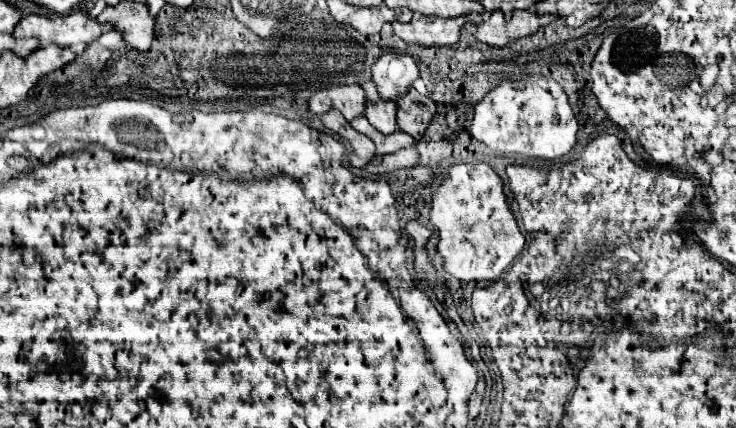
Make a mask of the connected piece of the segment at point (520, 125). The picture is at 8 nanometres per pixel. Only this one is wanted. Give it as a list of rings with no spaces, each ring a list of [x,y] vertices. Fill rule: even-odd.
[[[529,75],[517,81],[501,81],[497,87],[493,87],[475,107],[473,107],[473,121],[471,121],[471,135],[491,147],[495,153],[501,155],[511,155],[510,159],[517,159],[518,154],[527,157],[554,160],[561,155],[567,155],[577,137],[577,119],[569,107],[565,91],[559,87],[557,81],[551,77],[541,77],[541,75]]]

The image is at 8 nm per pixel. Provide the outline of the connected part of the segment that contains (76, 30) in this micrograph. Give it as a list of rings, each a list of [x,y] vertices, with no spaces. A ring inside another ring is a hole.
[[[73,11],[63,17],[41,17],[41,15],[27,15],[23,17],[13,35],[15,37],[35,37],[41,43],[55,43],[59,47],[67,47],[79,41],[91,43],[101,33],[109,31],[109,23],[99,23],[93,19],[87,19],[85,11]]]

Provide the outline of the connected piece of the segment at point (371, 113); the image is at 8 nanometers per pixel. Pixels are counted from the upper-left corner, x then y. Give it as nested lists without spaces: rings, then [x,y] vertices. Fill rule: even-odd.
[[[365,81],[361,85],[363,85],[365,93],[367,93],[365,117],[369,119],[369,123],[375,129],[379,129],[381,133],[395,133],[395,131],[399,131],[399,127],[397,127],[397,111],[399,111],[399,105],[395,101],[381,99],[373,81]]]

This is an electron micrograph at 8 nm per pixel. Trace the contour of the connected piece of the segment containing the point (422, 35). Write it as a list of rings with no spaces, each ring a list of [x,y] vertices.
[[[415,15],[409,23],[393,21],[391,25],[393,25],[393,33],[403,41],[431,47],[431,45],[455,45],[467,21],[469,17],[439,19],[439,17]]]

